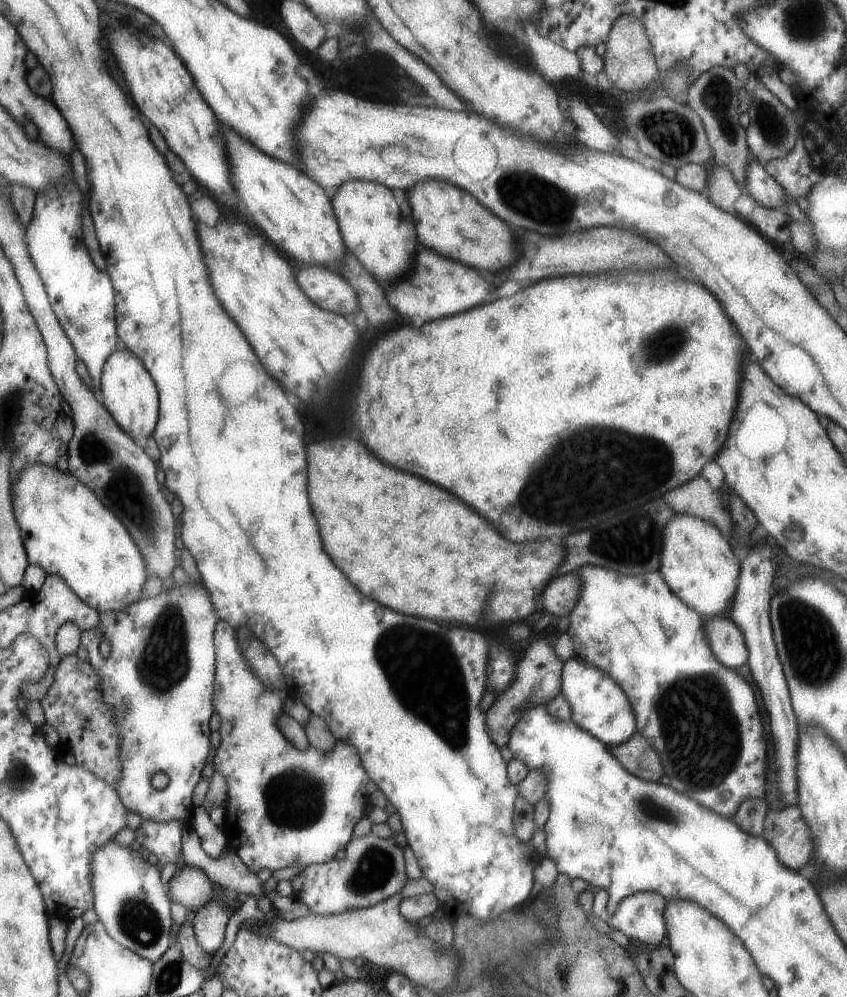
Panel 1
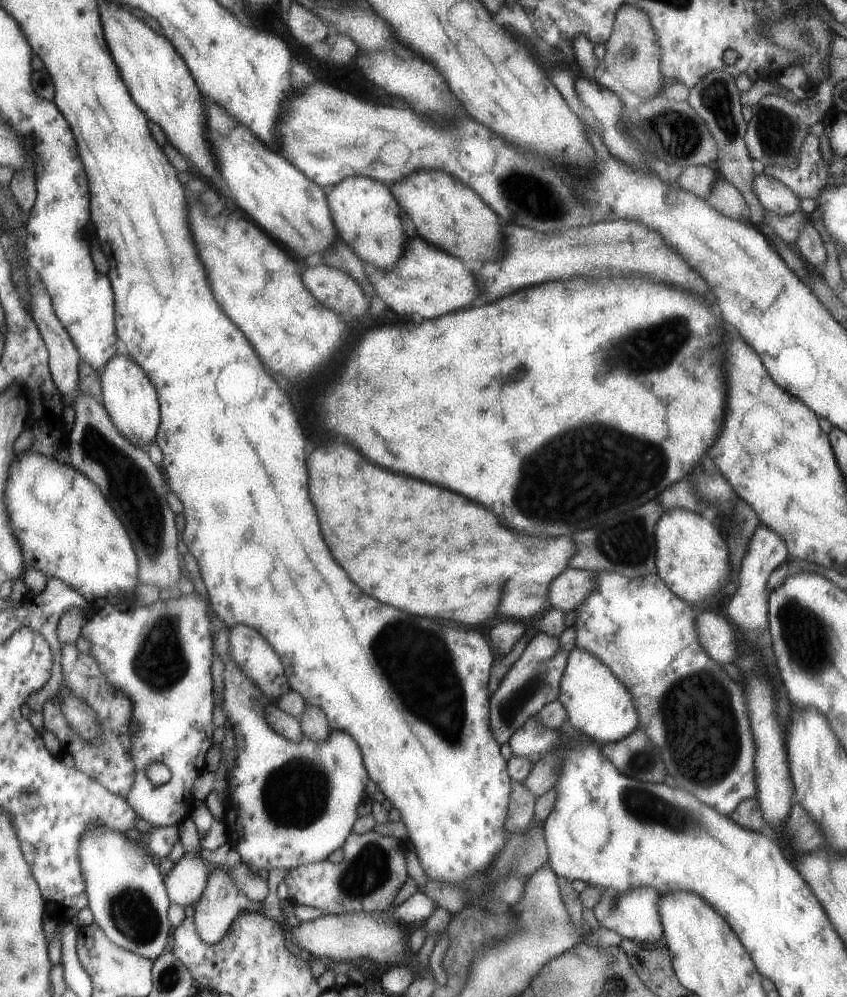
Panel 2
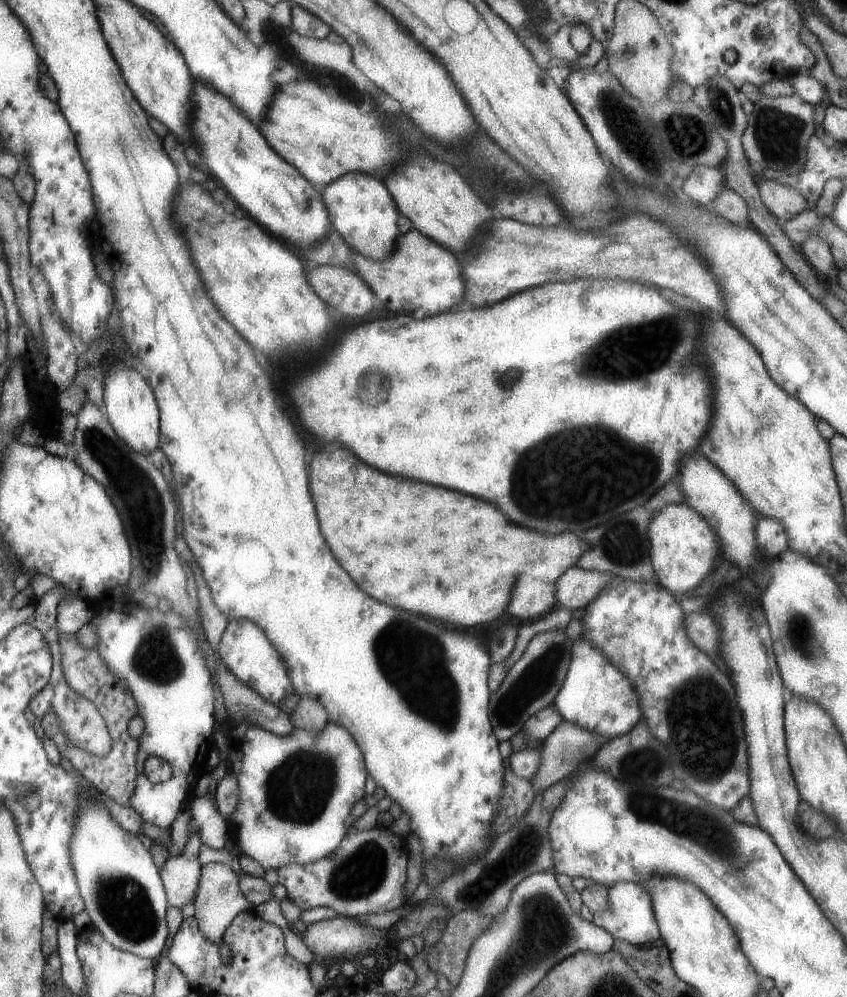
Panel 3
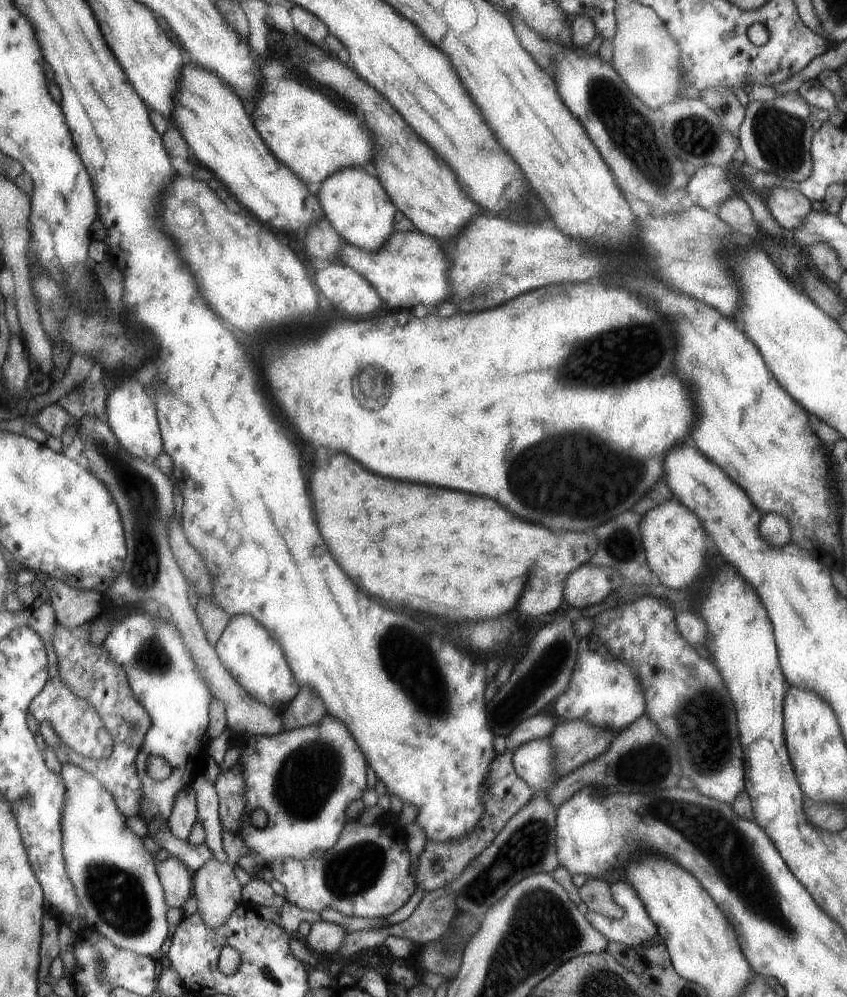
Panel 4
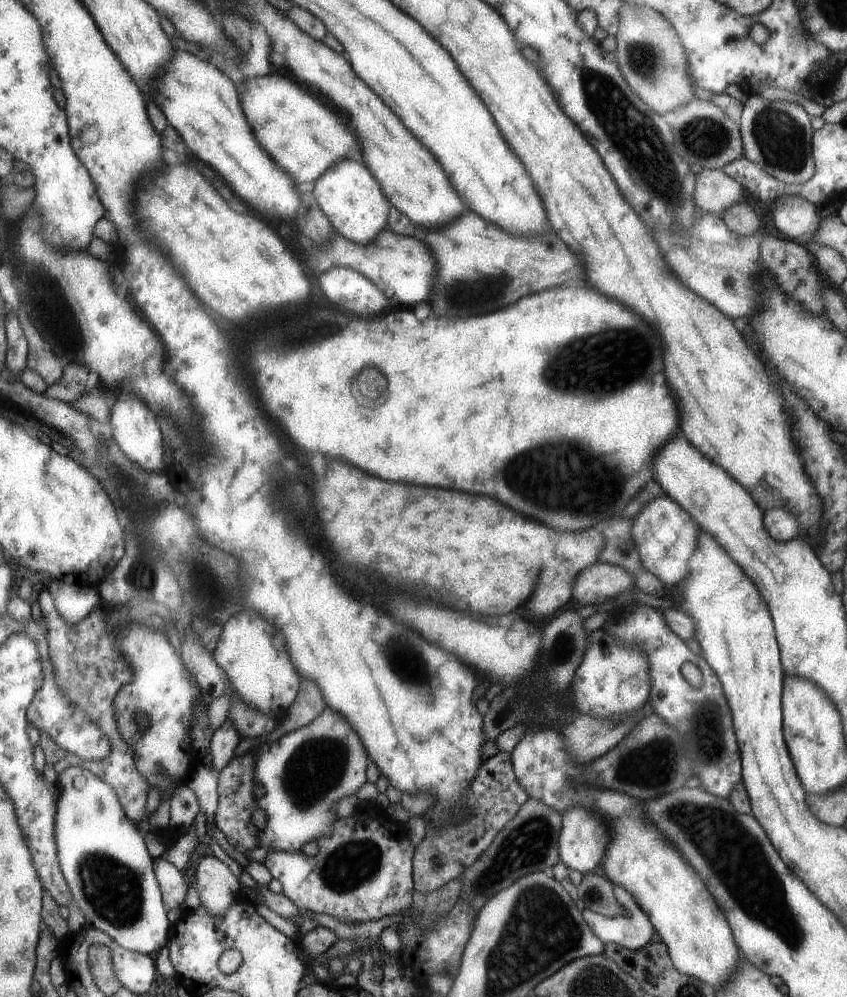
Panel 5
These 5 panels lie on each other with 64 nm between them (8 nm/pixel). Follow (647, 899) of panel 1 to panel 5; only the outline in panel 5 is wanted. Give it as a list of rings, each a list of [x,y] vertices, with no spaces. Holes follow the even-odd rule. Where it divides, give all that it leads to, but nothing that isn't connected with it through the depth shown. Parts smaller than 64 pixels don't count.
[[[614,884],[614,894],[620,906],[618,915],[605,917],[585,908],[583,917],[605,945],[616,943],[628,950],[642,949],[654,936],[654,923],[627,887]]]

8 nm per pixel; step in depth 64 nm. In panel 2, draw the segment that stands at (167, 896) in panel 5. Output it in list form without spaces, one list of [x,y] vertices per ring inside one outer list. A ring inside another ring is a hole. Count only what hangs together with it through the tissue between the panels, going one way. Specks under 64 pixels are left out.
[[[181,852],[174,857],[174,866],[168,872],[167,887],[172,904],[194,906],[203,897],[208,882],[208,866],[200,857],[200,852]]]

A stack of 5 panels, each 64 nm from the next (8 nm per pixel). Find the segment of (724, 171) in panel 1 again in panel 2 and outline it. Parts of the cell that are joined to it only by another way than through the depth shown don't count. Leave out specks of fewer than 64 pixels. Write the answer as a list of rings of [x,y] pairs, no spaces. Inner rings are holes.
[[[719,176],[719,179],[716,180],[716,184],[714,184],[707,201],[716,210],[719,210],[720,214],[728,215],[728,218],[744,219],[742,210],[744,209],[745,200],[742,193],[734,184],[730,184],[722,176]]]

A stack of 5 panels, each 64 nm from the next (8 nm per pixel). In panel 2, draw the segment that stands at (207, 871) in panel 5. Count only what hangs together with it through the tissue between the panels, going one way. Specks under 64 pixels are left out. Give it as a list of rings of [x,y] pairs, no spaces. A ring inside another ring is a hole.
[[[216,865],[212,870],[208,869],[208,882],[203,897],[194,905],[194,922],[196,930],[207,944],[218,944],[226,932],[230,929],[234,918],[241,912],[256,911],[260,913],[263,902],[251,901],[244,893],[240,892],[230,878],[230,872],[224,870],[224,866]]]

